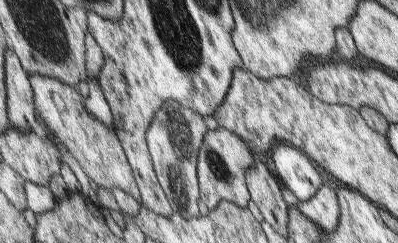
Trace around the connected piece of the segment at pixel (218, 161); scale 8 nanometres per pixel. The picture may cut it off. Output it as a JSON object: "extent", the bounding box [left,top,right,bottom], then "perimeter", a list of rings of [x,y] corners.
{"extent":[200,127,255,210],"perimeter":[[[223,127],[209,130],[209,136],[205,136],[201,147],[200,156],[201,200],[207,205],[208,210],[217,208],[223,200],[241,208],[247,207],[249,204],[247,173],[253,164],[255,164],[255,158],[245,146],[243,138],[235,136],[234,132],[229,132],[229,129]]]}

